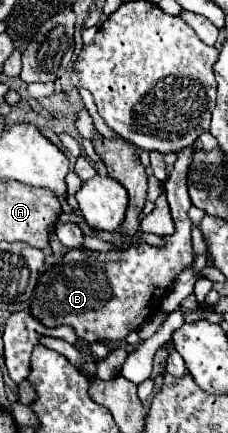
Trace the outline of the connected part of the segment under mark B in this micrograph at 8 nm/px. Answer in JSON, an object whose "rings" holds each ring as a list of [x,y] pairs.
{"rings":[[[199,142],[177,154],[177,162],[165,182],[165,194],[175,222],[175,234],[165,236],[165,246],[153,248],[149,244],[137,244],[133,250],[125,252],[91,252],[71,248],[63,254],[61,262],[39,276],[29,304],[33,318],[47,328],[63,324],[71,326],[85,342],[119,342],[159,310],[167,286],[181,270],[191,266],[195,258],[191,248],[191,220],[187,216],[187,210],[191,208],[187,172],[195,150],[199,150]]]}

